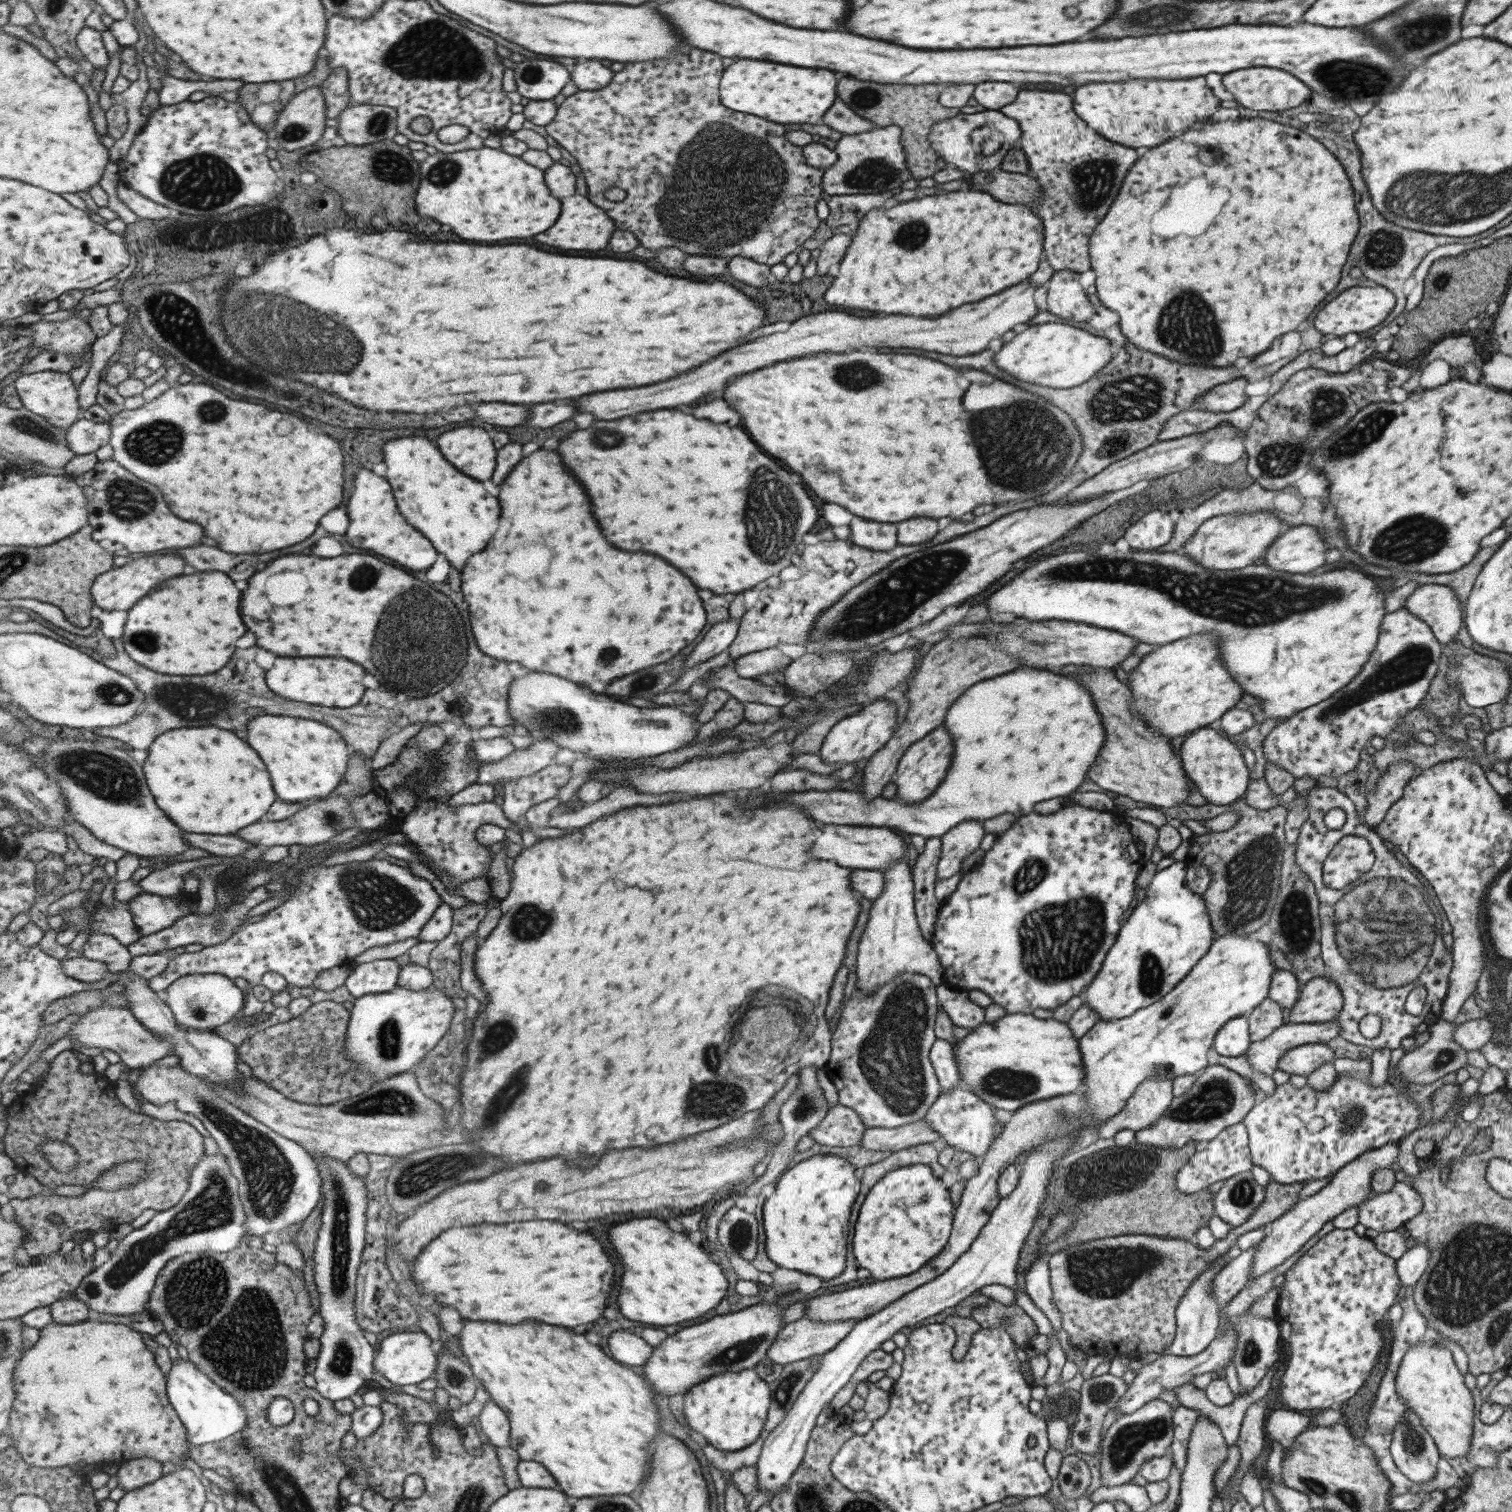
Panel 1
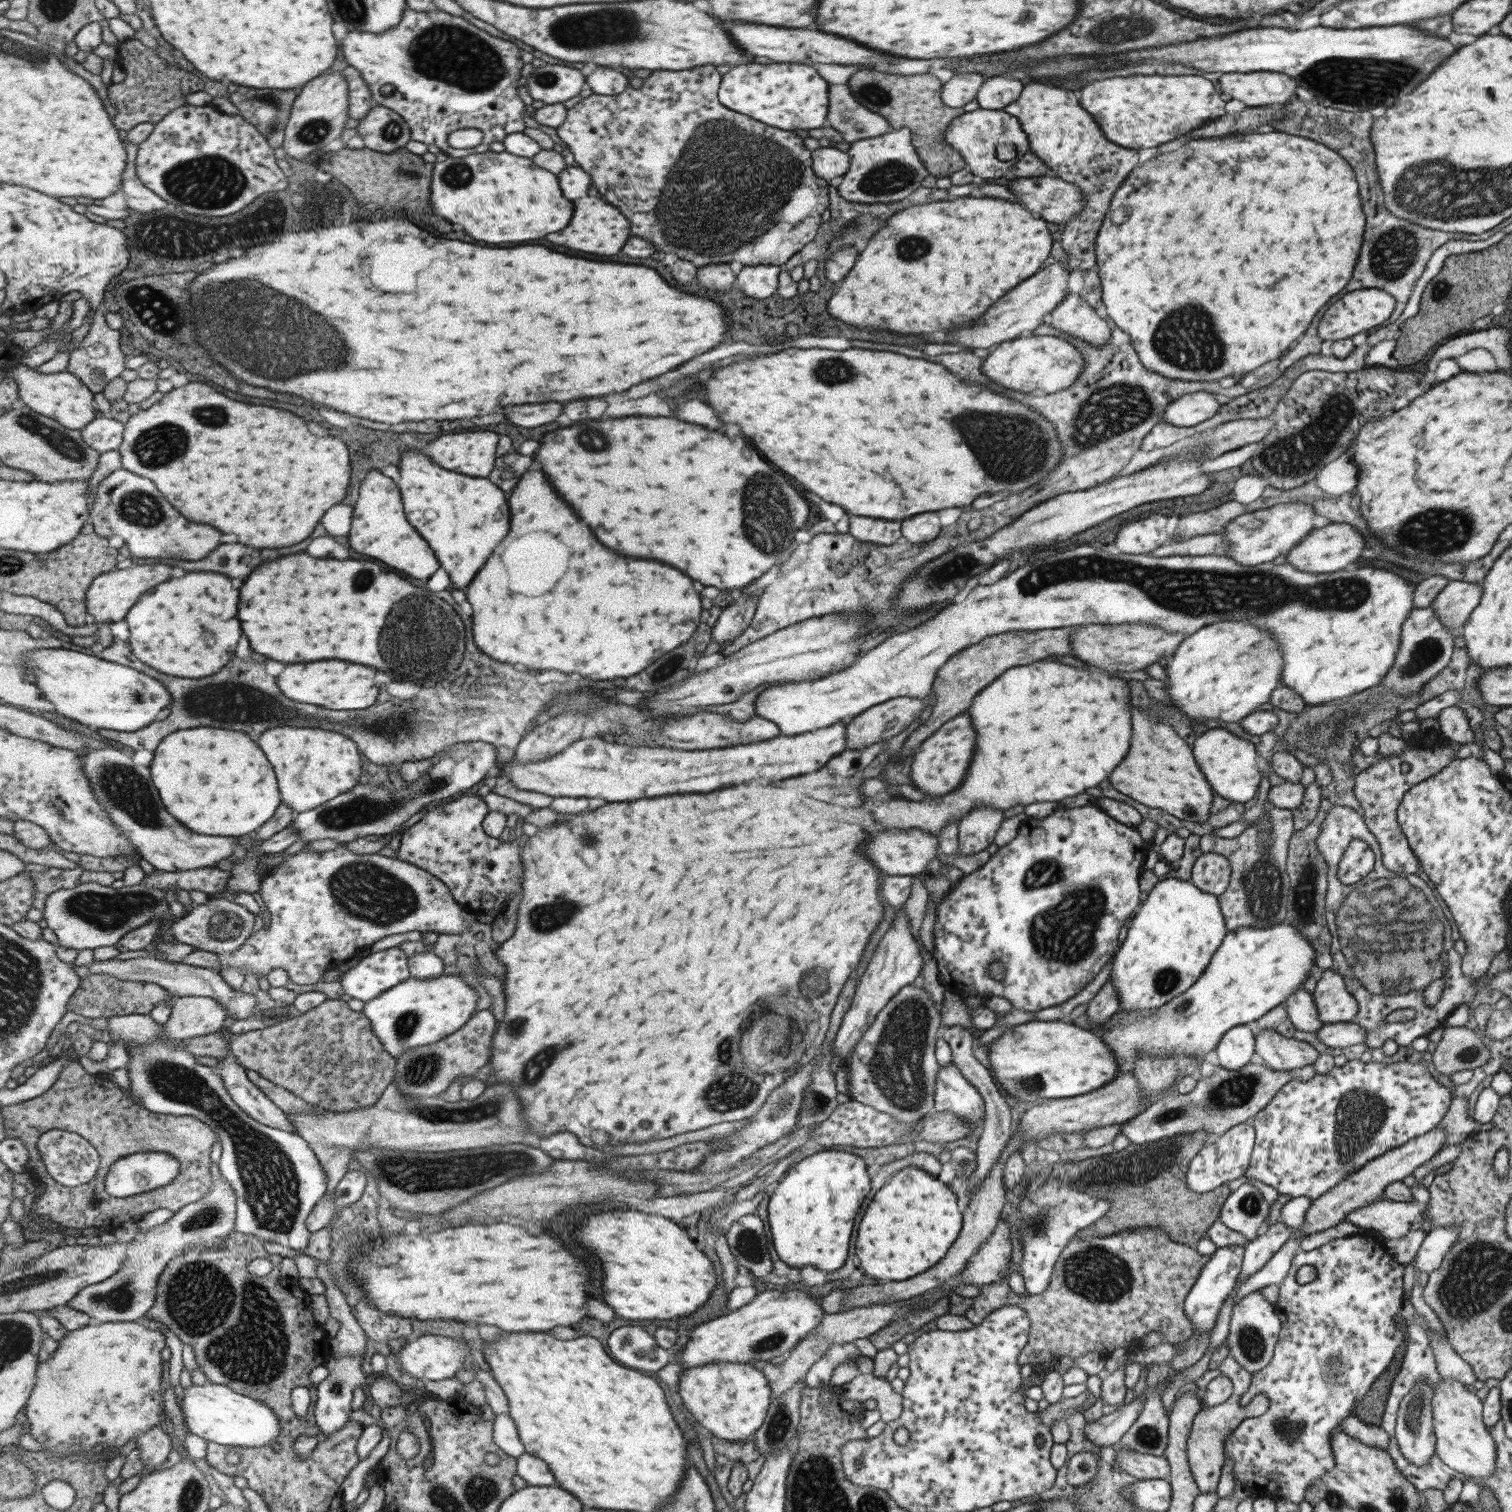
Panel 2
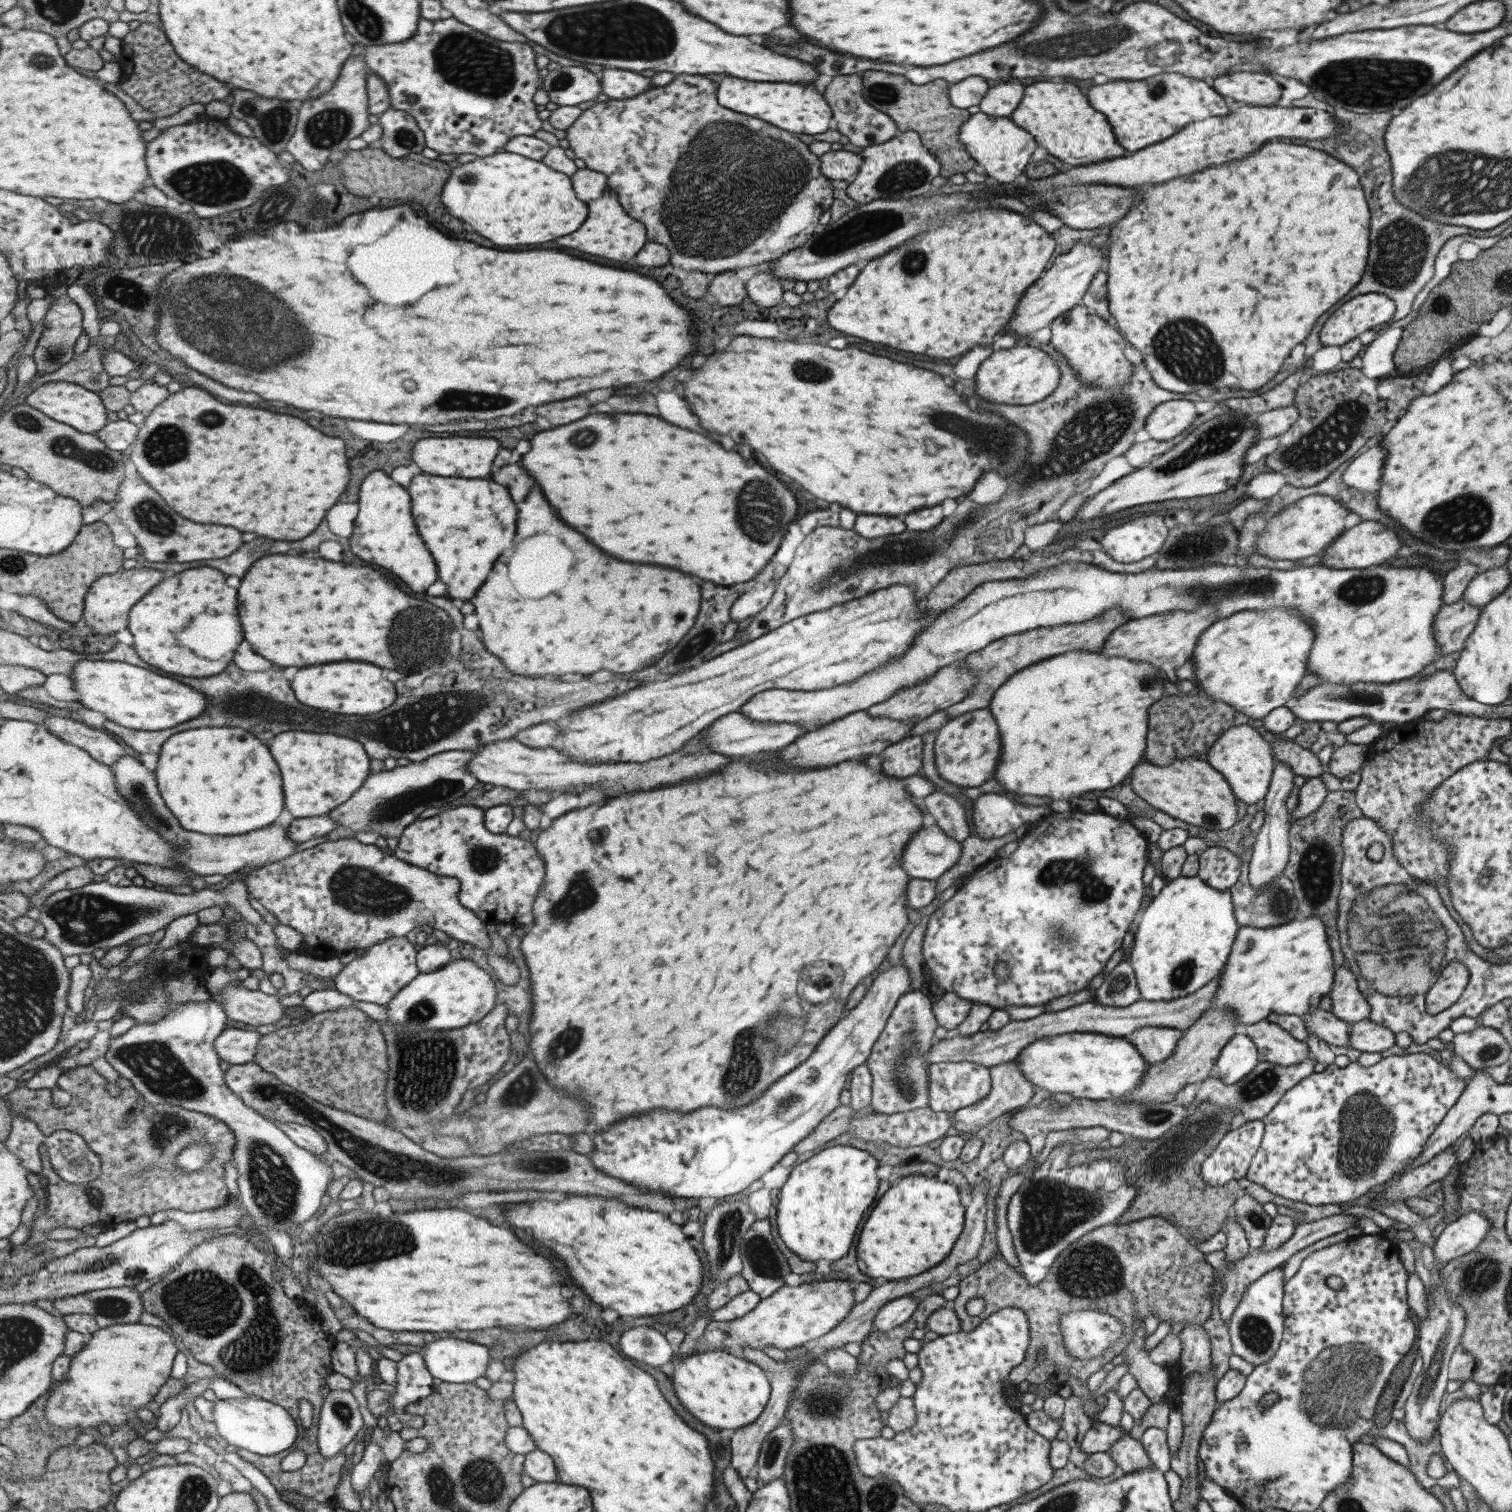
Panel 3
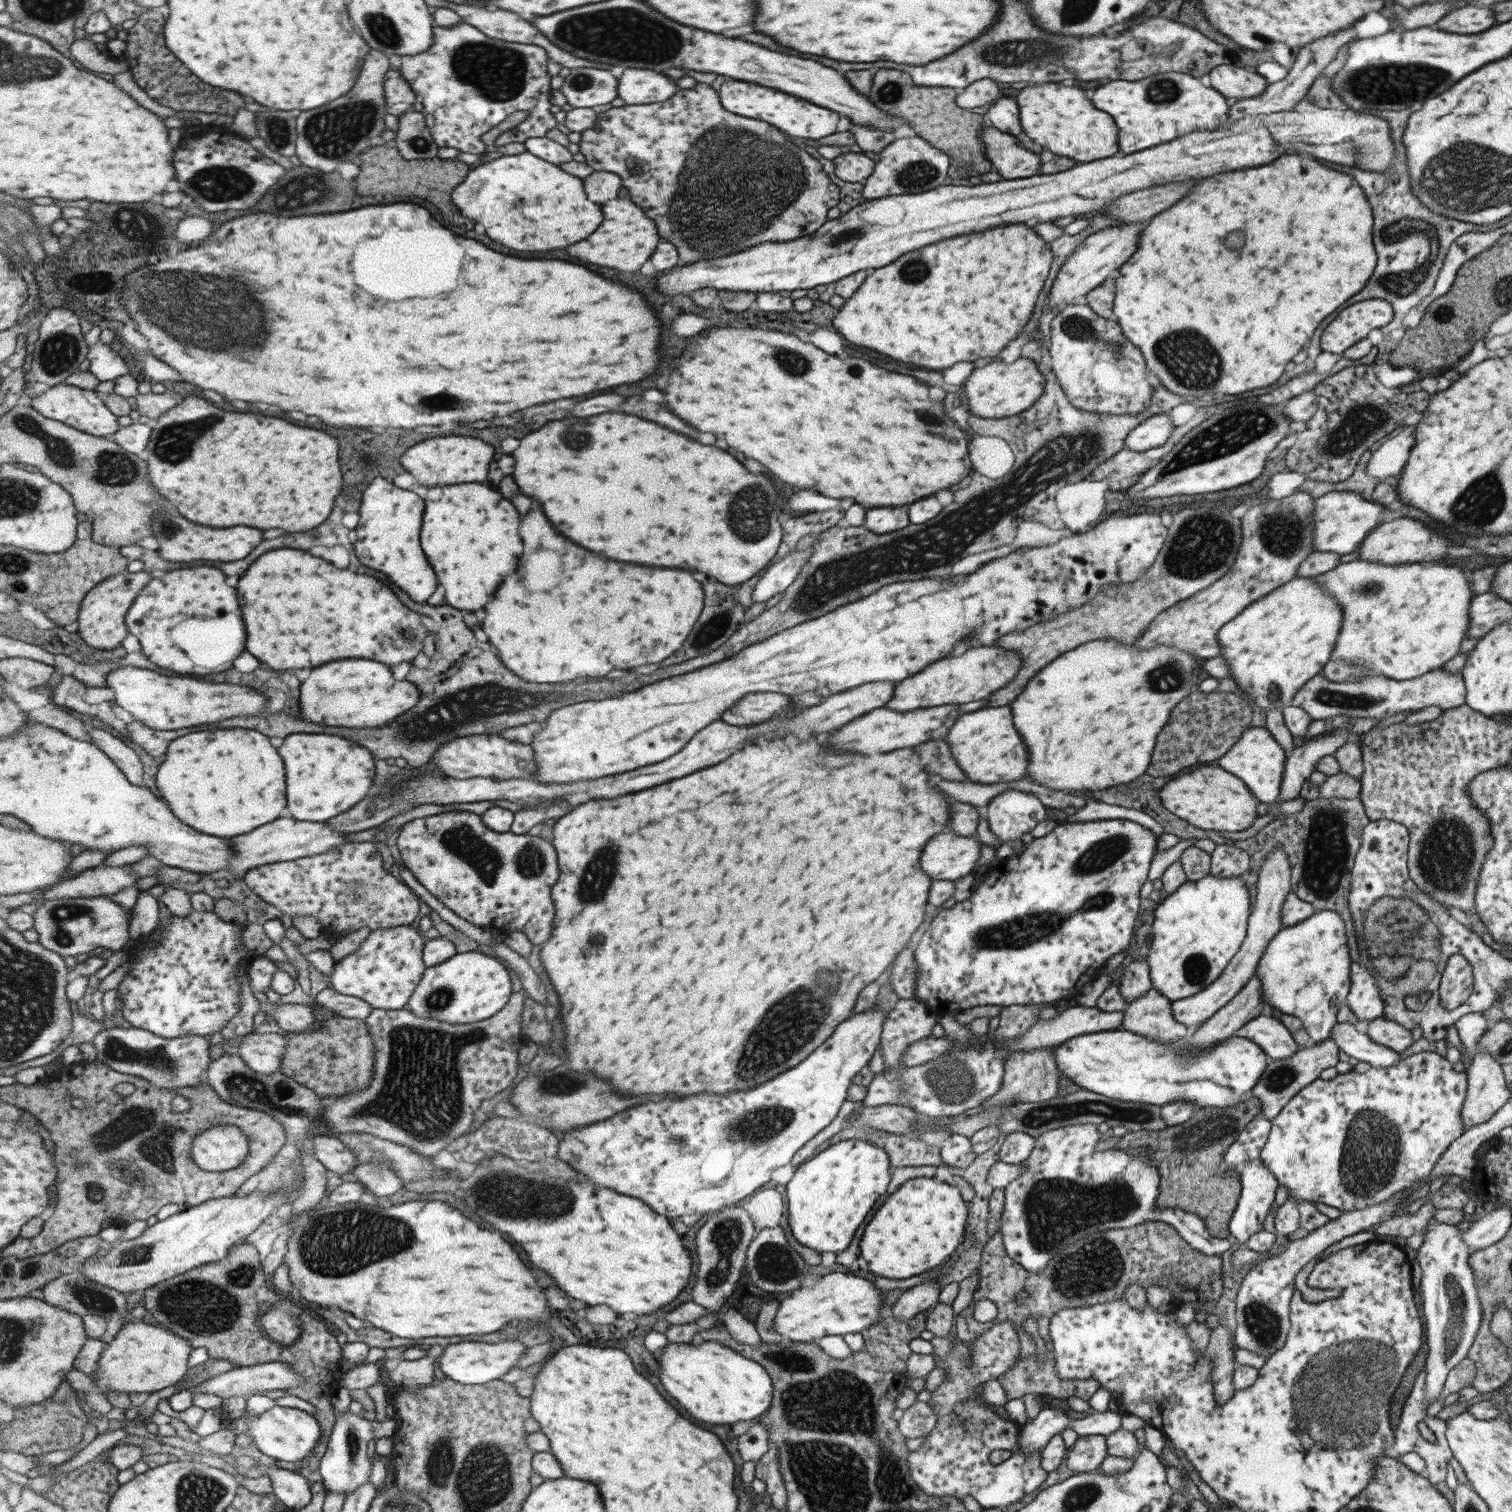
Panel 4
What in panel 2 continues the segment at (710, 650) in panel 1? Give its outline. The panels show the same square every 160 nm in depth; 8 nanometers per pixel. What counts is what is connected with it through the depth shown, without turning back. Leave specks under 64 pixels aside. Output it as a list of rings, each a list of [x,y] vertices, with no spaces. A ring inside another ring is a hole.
[[[758,593],[742,594],[735,602],[727,605],[712,626],[711,642],[722,645],[722,643],[733,641],[737,636],[741,635],[754,615],[757,597]]]

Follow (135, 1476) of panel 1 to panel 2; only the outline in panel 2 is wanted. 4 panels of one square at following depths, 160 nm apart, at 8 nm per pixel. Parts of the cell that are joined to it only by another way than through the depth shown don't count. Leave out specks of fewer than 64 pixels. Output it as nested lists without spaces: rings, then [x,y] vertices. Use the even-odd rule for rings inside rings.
[[[160,1424],[141,1435],[137,1440],[140,1458],[150,1473],[160,1470],[161,1464],[169,1458],[171,1450],[173,1450],[173,1442],[171,1442],[171,1436],[165,1430],[165,1426],[166,1424]]]

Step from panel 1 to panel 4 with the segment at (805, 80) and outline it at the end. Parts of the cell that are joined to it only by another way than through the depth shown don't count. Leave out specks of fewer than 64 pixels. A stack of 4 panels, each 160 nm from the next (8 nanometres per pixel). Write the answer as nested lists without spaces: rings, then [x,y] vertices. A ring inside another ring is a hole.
[[[727,78],[720,85],[719,90],[720,105],[725,110],[733,112],[733,114],[741,114],[745,118],[761,118],[763,122],[769,122],[771,126],[779,128],[781,132],[787,132],[789,136],[817,140],[833,134],[835,124],[839,120],[839,114],[827,107],[821,108],[821,106],[809,104],[801,98],[783,94],[779,90],[769,90],[769,88],[763,88],[763,86],[749,84],[749,82],[739,82],[739,80],[729,80]]]

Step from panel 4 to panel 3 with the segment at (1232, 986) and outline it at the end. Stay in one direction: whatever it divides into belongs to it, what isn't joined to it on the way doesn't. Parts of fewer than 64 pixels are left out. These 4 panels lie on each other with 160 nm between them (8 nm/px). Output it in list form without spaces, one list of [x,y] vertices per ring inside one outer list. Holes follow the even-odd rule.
[[[1275,762],[1270,784],[1263,799],[1263,823],[1259,830],[1253,834],[1254,842],[1251,846],[1250,857],[1248,862],[1248,885],[1254,889],[1264,889],[1272,880],[1281,875],[1285,863],[1287,862],[1290,842],[1288,837],[1289,823],[1288,814],[1285,811],[1285,800],[1289,792],[1293,790],[1293,778],[1289,767],[1285,767],[1282,762]],[[1218,976],[1213,977],[1205,986],[1191,994],[1168,1001],[1149,1002],[1141,998],[1124,1007],[1103,1006],[1092,1000],[1073,1005],[1063,1010],[1041,1013],[1031,1019],[1009,1021],[1005,1026],[992,1031],[977,1031],[969,1036],[953,1036],[933,1041],[925,1060],[928,1064],[946,1062],[977,1063],[981,1066],[995,1066],[999,1063],[1013,1061],[1017,1053],[1030,1042],[1049,1035],[1063,1033],[1095,1033],[1113,1037],[1125,1037],[1142,1026],[1160,1026],[1186,1030],[1197,1018],[1202,1010],[1210,1003],[1217,988]]]

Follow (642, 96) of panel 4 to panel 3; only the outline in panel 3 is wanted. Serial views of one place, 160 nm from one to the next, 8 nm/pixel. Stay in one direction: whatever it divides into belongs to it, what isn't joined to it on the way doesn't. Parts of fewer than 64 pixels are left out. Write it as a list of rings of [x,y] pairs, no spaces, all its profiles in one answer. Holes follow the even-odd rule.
[[[604,68],[601,72],[602,92],[611,99],[625,100],[647,92],[653,84],[647,76],[625,69]]]

